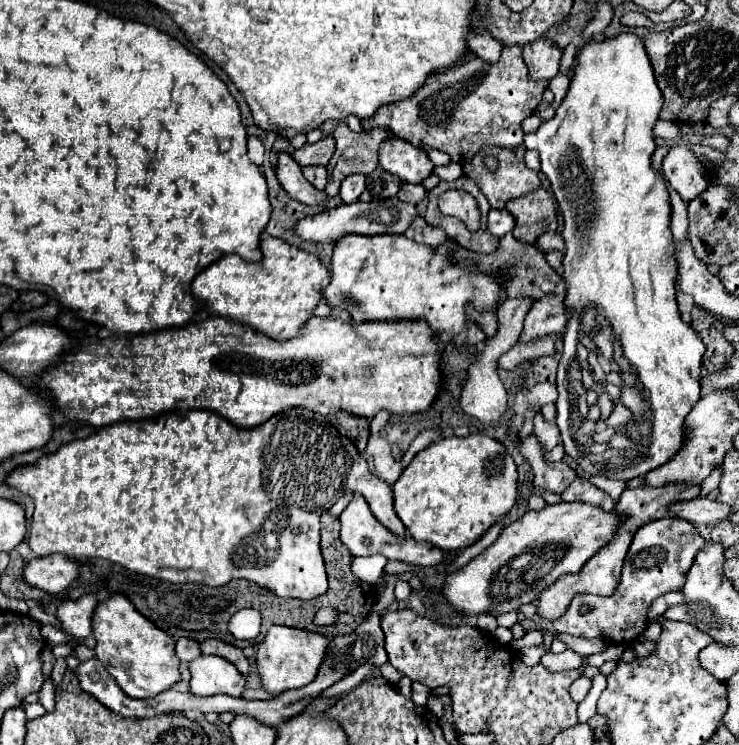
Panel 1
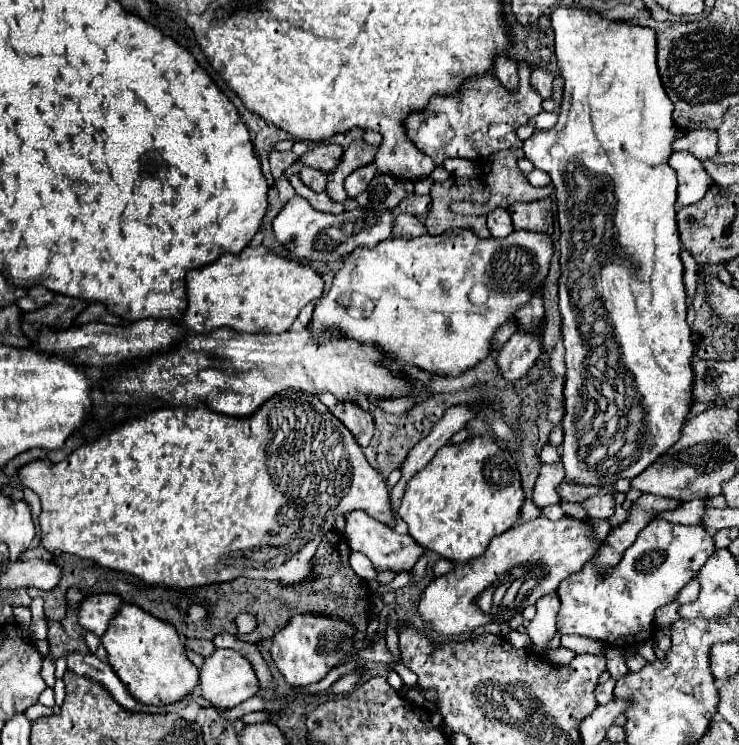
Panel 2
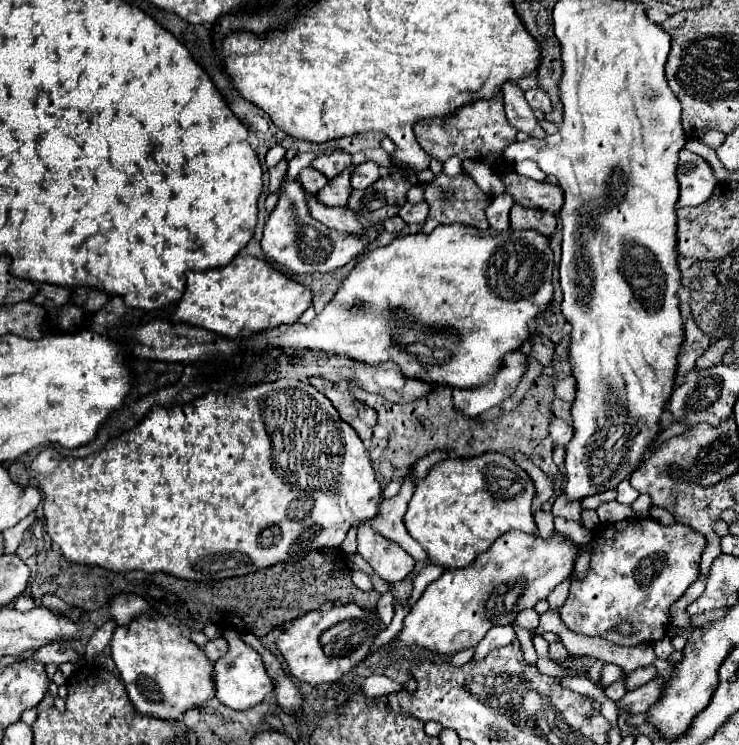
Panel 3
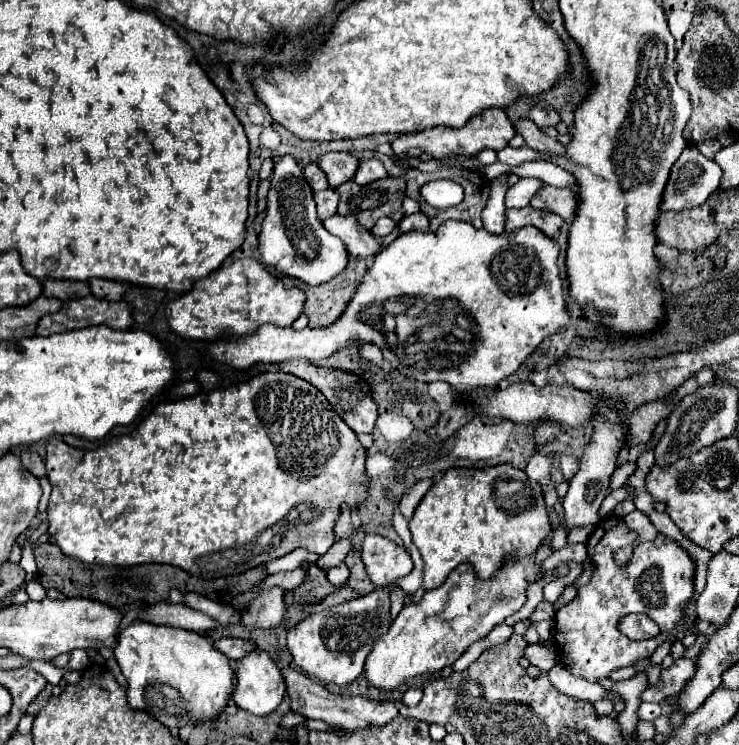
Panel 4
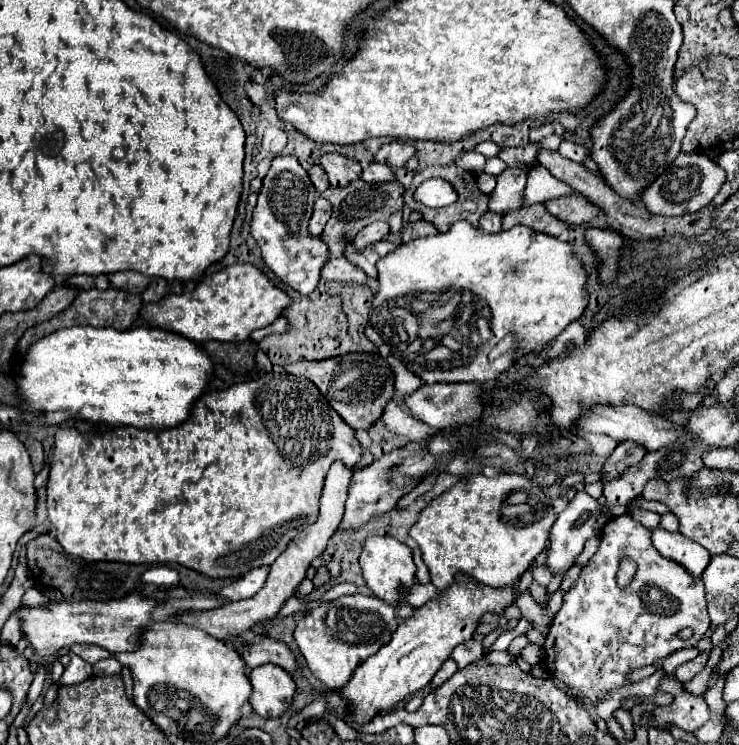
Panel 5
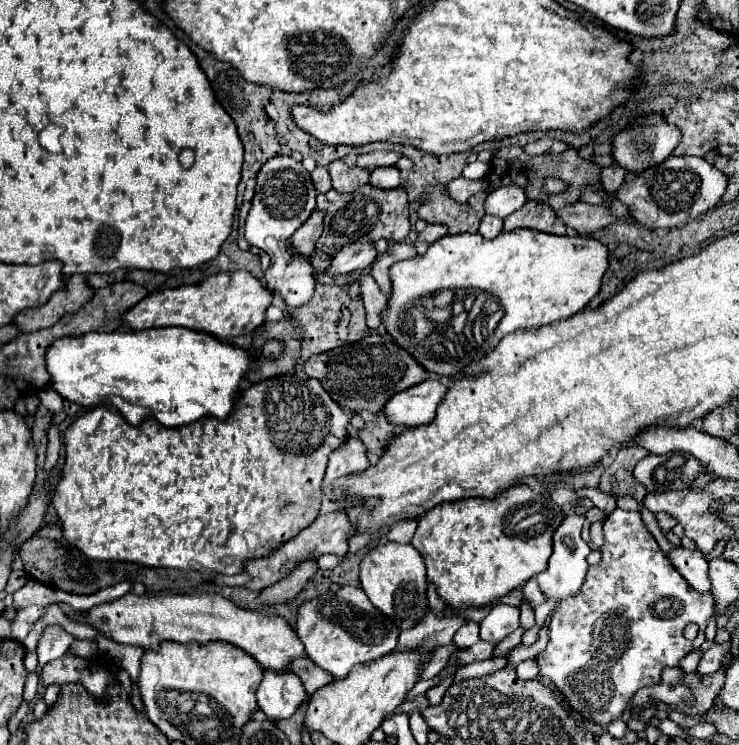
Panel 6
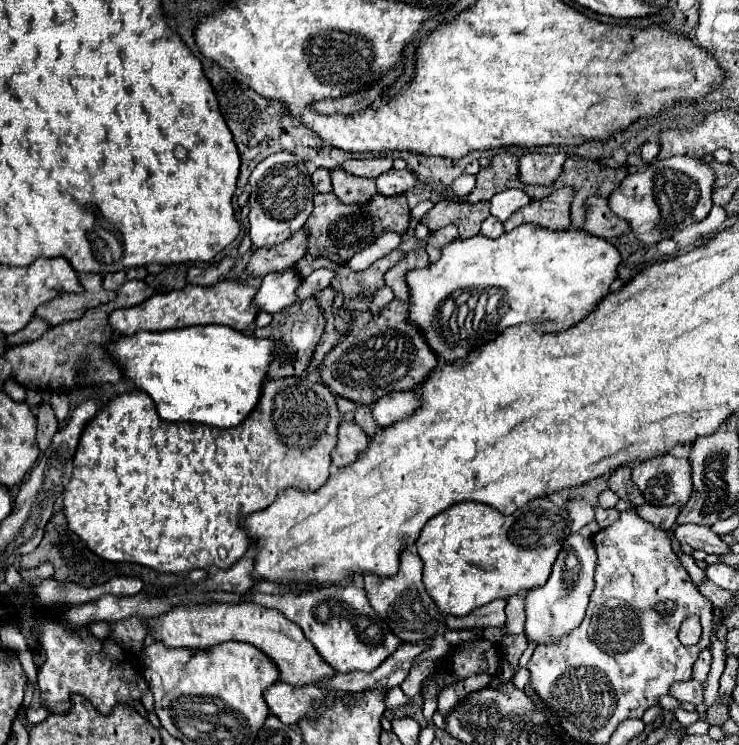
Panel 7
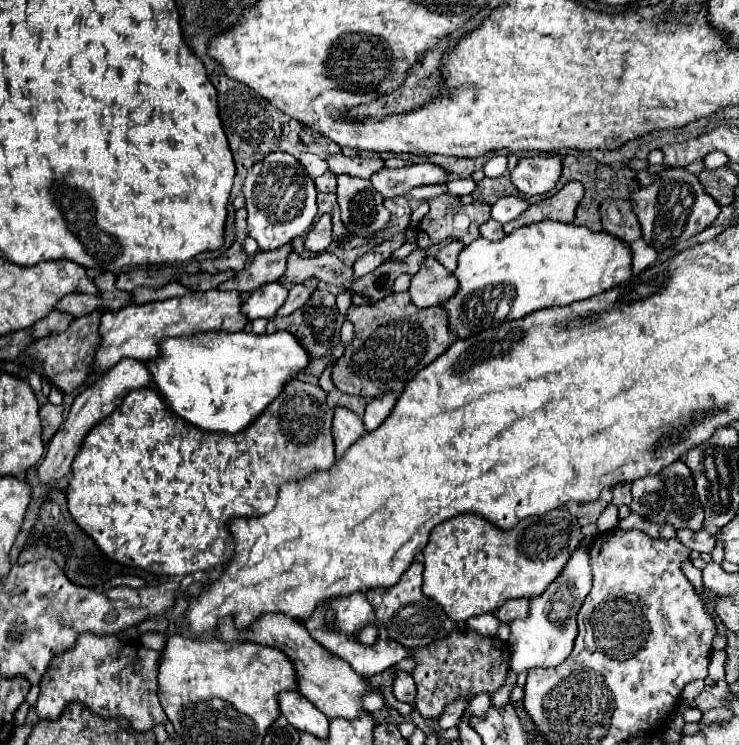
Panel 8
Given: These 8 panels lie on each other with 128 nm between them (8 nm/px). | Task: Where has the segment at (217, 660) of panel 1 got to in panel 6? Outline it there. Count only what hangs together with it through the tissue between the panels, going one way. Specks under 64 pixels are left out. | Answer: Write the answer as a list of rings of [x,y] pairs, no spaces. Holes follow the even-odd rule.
[[[266,670],[256,698],[260,710],[270,720],[278,722],[290,718],[308,698],[308,692],[304,692],[304,684],[300,684],[300,678],[296,674],[276,674]]]

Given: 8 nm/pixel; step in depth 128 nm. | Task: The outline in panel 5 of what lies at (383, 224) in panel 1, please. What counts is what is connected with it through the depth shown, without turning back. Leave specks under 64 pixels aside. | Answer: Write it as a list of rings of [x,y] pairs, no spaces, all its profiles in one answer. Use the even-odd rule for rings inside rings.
[[[276,156],[268,174],[262,180],[258,204],[250,220],[250,236],[262,250],[264,264],[290,288],[308,296],[320,282],[320,268],[328,260],[328,246],[320,238],[308,236],[308,220],[316,188],[308,178],[308,172],[294,156]]]

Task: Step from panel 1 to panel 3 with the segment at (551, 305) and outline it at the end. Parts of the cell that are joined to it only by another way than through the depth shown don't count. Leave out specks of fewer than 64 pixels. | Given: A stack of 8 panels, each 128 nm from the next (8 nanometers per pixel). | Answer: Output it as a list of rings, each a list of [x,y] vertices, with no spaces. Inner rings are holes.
[[[522,352],[508,354],[504,360],[504,368],[496,374],[492,382],[472,390],[454,390],[452,392],[454,408],[466,418],[480,416],[482,412],[500,404],[504,398],[508,398],[516,390],[524,368],[526,368],[526,360]]]

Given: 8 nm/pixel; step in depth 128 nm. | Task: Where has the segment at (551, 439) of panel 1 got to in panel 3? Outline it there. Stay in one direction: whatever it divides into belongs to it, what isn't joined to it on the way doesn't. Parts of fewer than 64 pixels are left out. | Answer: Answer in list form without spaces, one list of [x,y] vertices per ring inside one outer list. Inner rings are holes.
[[[564,494],[556,496],[554,506],[552,506],[552,514],[582,524],[582,506],[580,506],[580,504],[574,504],[574,502],[568,502]]]

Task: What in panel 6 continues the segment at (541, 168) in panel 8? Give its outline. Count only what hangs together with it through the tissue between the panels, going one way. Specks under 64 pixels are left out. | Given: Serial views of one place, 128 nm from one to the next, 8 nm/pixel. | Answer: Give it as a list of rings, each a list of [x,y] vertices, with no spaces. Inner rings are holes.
[[[544,138],[544,140],[536,140],[536,142],[532,142],[532,144],[528,144],[526,148],[524,148],[524,152],[528,154],[528,156],[540,156],[540,154],[548,154],[548,152],[552,152],[552,140],[548,140],[548,138]]]

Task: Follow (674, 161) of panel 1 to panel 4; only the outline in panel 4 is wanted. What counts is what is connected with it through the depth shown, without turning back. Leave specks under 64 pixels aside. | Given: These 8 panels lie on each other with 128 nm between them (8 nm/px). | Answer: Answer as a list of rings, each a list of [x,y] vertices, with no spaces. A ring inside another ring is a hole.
[[[686,146],[670,170],[670,178],[664,188],[660,210],[662,212],[670,212],[670,210],[680,212],[684,208],[702,206],[708,200],[708,196],[720,186],[720,178],[722,178],[722,168],[714,160],[700,154],[700,150],[696,146]]]

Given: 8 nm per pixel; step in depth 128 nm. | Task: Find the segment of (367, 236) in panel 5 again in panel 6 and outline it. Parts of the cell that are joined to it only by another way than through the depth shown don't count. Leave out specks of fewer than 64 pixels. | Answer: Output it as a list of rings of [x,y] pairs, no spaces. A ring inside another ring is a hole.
[[[362,242],[346,244],[336,254],[336,258],[332,258],[330,268],[324,274],[316,272],[316,282],[318,284],[334,284],[336,274],[348,274],[348,272],[354,272],[358,268],[366,268],[374,258],[376,258],[376,250],[374,250],[372,242],[368,242],[368,244],[362,244]]]

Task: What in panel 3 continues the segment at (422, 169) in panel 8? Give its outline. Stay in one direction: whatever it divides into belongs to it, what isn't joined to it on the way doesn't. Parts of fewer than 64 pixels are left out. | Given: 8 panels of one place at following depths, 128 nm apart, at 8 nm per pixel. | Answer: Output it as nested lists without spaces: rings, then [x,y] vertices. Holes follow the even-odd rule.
[[[362,162],[352,172],[352,188],[368,188],[380,178],[380,166],[376,162]]]

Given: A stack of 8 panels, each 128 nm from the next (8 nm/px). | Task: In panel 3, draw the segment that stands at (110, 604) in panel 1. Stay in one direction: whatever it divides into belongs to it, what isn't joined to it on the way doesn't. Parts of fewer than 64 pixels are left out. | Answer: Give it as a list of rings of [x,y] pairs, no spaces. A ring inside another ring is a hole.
[[[138,616],[130,624],[118,626],[110,648],[112,660],[126,684],[128,698],[140,714],[160,720],[180,720],[188,710],[200,708],[216,696],[216,684],[212,680],[214,662],[204,656],[200,646],[182,636],[178,626],[168,624],[160,616]]]

